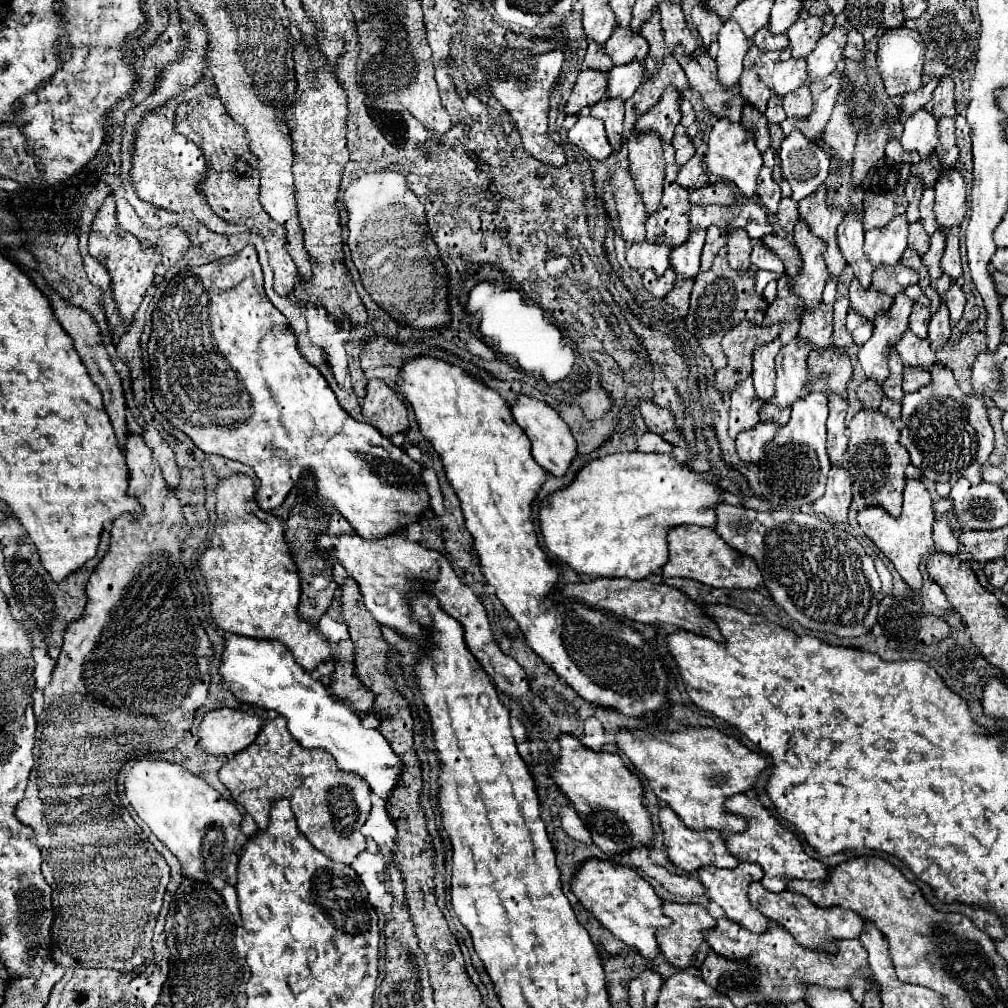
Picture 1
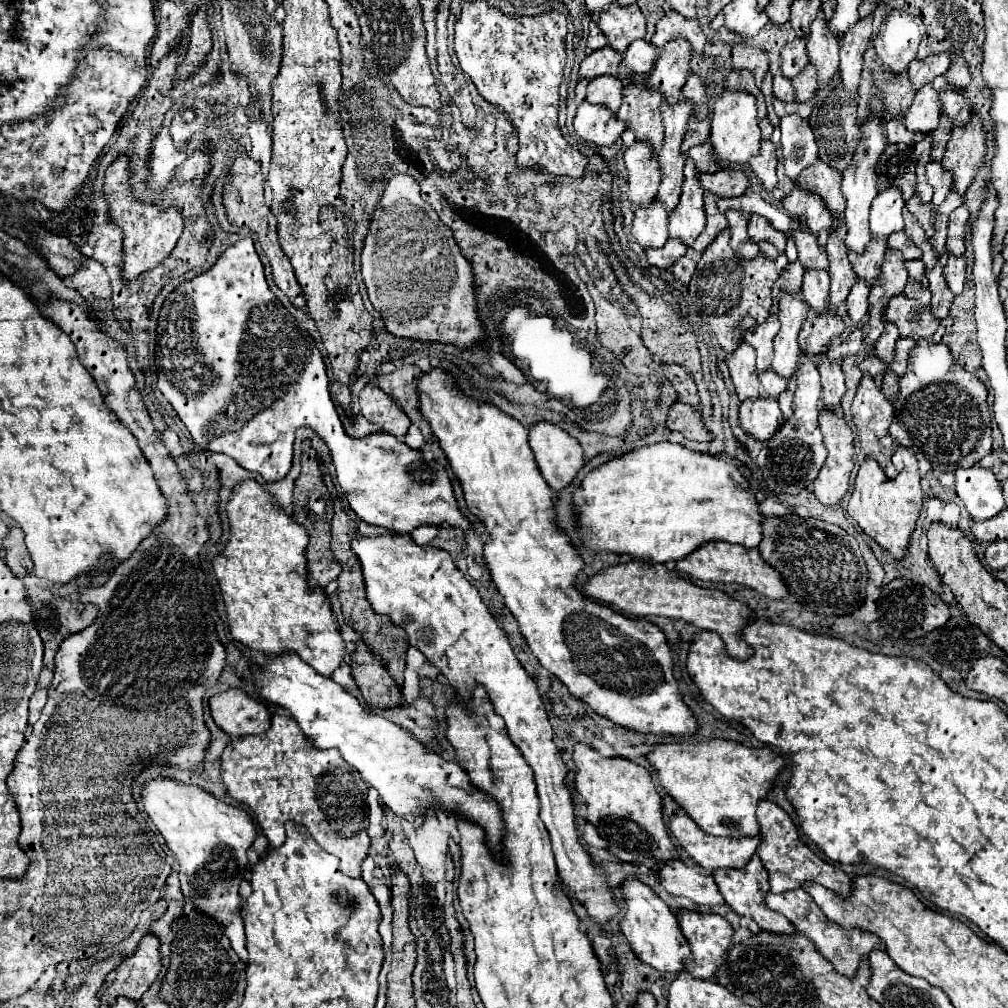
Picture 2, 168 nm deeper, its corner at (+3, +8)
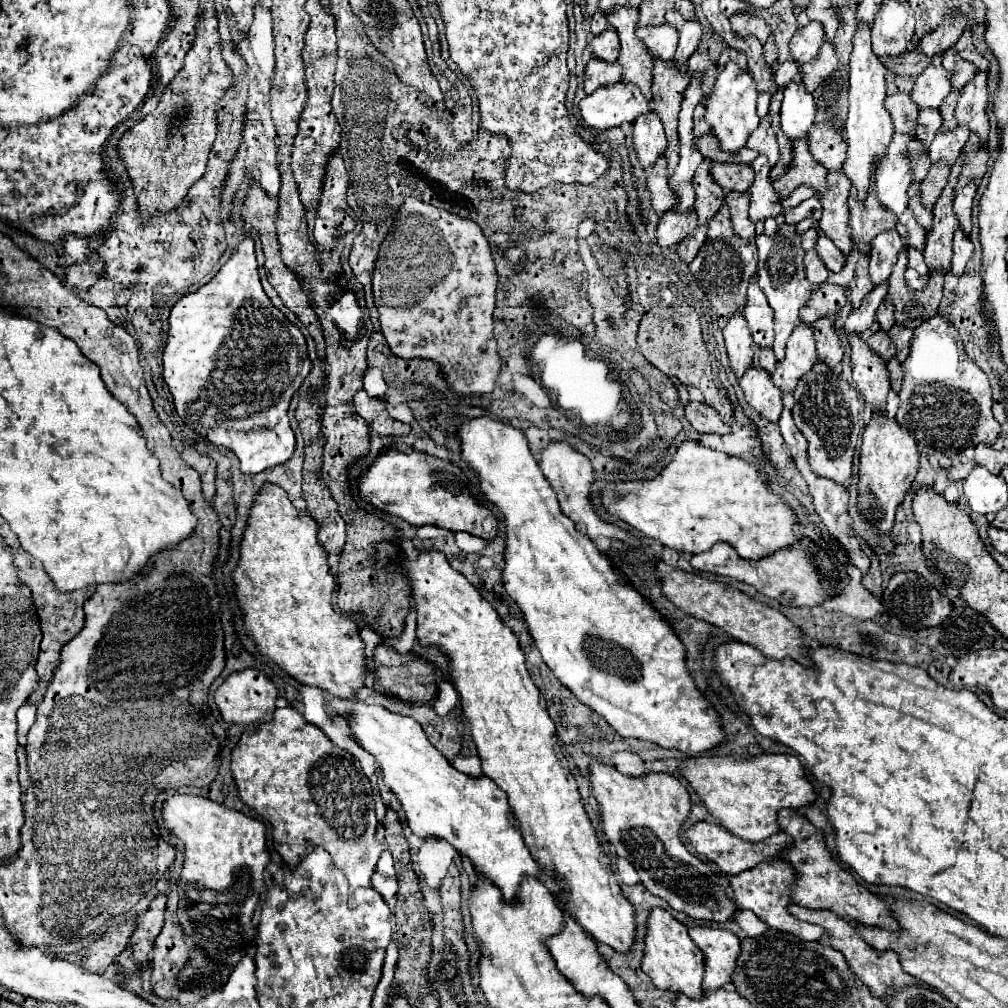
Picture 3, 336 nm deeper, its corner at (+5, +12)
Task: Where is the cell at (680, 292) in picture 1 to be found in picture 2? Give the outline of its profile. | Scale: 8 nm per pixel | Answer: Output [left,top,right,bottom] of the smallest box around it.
[672,249,702,285]

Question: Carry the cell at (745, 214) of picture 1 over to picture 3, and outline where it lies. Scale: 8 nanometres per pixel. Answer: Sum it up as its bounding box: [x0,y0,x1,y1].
[786,197,822,223]

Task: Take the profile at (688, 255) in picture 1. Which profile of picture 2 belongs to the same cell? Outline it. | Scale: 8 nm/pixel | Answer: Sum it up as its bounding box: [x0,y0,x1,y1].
[668,161,706,249]

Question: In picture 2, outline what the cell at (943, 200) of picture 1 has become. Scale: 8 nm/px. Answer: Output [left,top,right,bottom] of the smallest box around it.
[942,117,986,195]

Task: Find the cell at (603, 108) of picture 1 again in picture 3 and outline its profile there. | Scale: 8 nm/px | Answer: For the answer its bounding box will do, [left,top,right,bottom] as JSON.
[584,57,622,95]

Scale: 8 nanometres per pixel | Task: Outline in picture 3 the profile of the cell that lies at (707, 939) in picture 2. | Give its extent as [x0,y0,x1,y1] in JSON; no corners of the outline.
[690,927,740,991]

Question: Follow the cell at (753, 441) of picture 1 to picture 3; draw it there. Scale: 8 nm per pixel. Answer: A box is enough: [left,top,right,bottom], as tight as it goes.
[740,367,782,421]

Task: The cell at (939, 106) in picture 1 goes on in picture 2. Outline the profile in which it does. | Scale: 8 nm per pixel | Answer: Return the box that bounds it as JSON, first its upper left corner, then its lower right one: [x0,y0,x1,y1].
[944,55,972,89]

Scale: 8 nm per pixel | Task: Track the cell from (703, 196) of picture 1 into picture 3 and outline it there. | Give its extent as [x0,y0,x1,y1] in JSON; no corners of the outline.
[712,163,754,191]

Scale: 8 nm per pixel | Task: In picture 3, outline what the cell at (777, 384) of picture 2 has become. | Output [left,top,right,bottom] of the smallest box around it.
[754,347,776,373]

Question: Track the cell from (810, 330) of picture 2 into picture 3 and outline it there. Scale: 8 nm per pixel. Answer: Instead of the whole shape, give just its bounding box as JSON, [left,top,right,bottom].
[800,283,846,323]

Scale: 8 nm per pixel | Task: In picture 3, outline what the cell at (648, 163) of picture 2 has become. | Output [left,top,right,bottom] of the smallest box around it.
[634,111,666,169]

